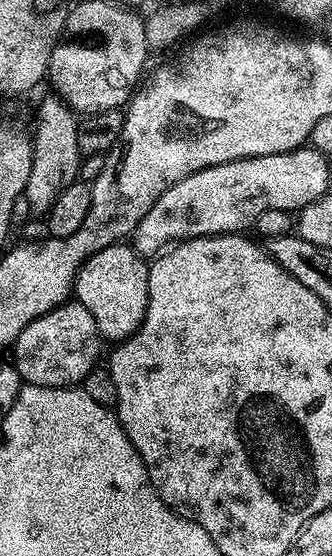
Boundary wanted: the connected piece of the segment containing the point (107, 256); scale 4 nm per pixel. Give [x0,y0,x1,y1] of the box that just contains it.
[74,244,149,344]

